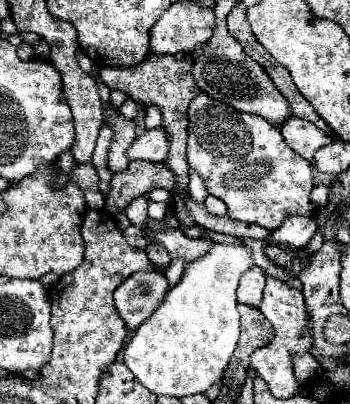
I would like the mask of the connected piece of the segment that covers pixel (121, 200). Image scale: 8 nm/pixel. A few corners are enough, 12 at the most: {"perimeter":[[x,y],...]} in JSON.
{"perimeter":[[132,160],[114,174],[106,210],[122,212],[152,188],[176,194],[166,164]]}

